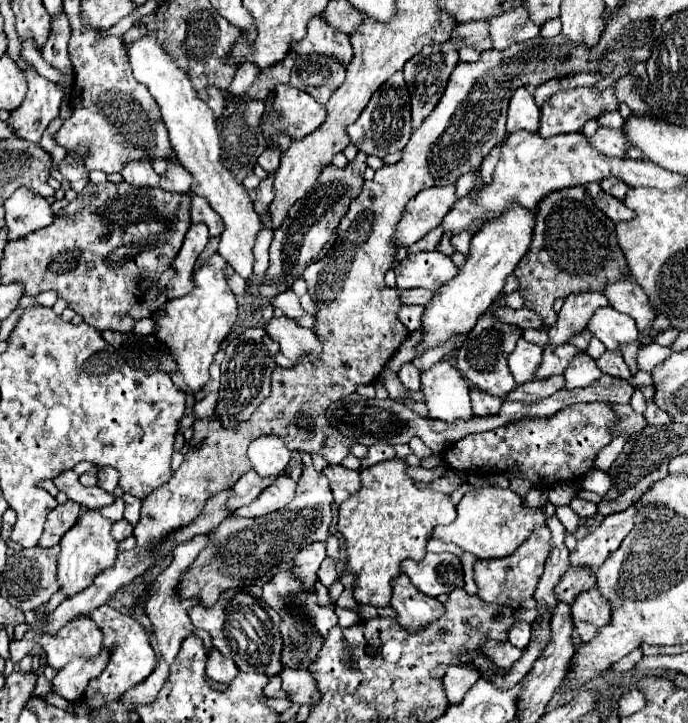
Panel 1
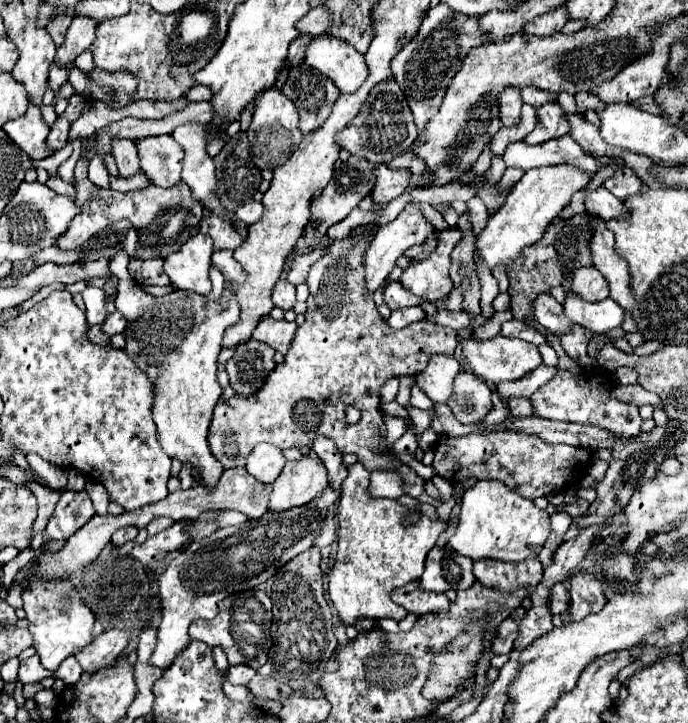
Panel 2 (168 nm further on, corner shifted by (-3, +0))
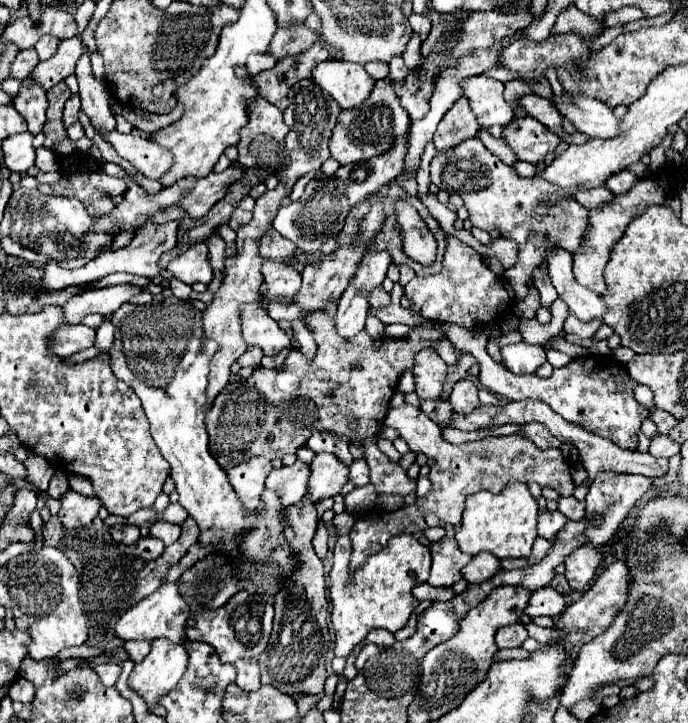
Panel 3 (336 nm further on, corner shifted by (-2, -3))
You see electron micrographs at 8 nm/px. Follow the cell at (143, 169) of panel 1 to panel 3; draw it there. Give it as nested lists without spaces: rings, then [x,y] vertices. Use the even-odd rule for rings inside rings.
[[[88,50],[82,54],[82,60],[78,60],[78,64],[76,64],[76,78],[80,84],[82,112],[90,118],[92,126],[98,132],[102,132],[102,136],[108,136],[110,132],[116,130],[116,120],[114,120],[112,110],[108,106],[110,90],[104,86],[104,82],[98,82],[92,76]]]

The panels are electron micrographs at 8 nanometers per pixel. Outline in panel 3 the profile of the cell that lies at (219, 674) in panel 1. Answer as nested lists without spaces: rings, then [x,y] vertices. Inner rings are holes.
[[[238,660],[236,670],[238,670],[236,684],[238,684],[242,690],[258,690],[258,688],[260,688],[258,662],[254,662],[254,660]]]

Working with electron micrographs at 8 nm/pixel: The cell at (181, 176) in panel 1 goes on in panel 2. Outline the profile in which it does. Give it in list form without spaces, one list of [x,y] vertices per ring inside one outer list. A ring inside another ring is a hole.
[[[171,135],[147,137],[135,145],[139,153],[139,165],[153,185],[173,187],[181,181],[183,149]]]

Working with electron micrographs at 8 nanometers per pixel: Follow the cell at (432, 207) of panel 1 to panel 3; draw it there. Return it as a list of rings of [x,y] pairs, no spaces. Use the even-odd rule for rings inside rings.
[[[374,250],[362,258],[360,268],[356,270],[346,292],[338,300],[336,328],[342,338],[348,340],[364,328],[370,310],[368,294],[384,282],[390,264],[392,256],[388,250]]]

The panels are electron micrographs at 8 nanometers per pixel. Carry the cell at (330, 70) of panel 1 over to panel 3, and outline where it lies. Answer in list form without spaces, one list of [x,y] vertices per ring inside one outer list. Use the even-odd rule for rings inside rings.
[[[312,78],[300,80],[288,90],[288,108],[284,110],[284,120],[290,126],[290,132],[286,134],[286,150],[292,162],[290,166],[278,172],[278,178],[290,180],[290,184],[294,184],[296,178],[308,174],[310,170],[320,168],[330,158],[328,140],[332,134],[332,128],[338,122],[340,112],[342,108],[336,104],[336,100],[326,90],[322,90]]]

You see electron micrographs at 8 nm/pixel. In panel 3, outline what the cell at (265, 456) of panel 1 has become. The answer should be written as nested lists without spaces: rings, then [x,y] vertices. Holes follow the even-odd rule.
[[[254,456],[228,470],[228,480],[246,508],[256,508],[260,504],[264,480],[270,474],[270,470],[272,470],[270,460],[262,456]]]

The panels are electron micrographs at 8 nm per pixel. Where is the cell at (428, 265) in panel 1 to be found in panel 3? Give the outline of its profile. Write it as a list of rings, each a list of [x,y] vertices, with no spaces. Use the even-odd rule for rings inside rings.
[[[444,234],[444,238],[446,238],[446,252],[444,252],[440,274],[424,276],[424,278],[416,276],[404,286],[406,290],[404,294],[412,302],[410,310],[434,322],[454,322],[466,328],[472,328],[476,324],[482,326],[486,322],[506,318],[512,308],[512,300],[506,288],[502,286],[502,278],[496,276],[482,262],[482,256],[474,248],[464,244],[458,236]]]

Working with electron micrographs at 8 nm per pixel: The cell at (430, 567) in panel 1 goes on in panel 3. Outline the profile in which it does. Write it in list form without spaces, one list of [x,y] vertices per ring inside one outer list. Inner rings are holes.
[[[444,536],[438,542],[430,544],[432,552],[432,570],[428,584],[436,588],[450,588],[462,580],[462,568],[470,562],[472,556],[460,552],[454,536]]]

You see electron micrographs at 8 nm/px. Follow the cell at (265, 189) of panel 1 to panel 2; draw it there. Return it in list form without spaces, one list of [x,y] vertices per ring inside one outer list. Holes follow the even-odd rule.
[[[245,201],[239,209],[237,209],[237,217],[239,217],[239,221],[243,221],[243,223],[255,223],[255,221],[259,221],[259,217],[261,217],[261,213],[263,213],[263,205],[261,203],[257,203],[257,201]]]

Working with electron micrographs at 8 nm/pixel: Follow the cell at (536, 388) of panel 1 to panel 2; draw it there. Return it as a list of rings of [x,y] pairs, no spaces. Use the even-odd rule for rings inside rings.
[[[603,367],[583,369],[583,377],[579,373],[559,369],[559,373],[555,373],[551,383],[547,383],[547,385],[543,385],[543,389],[535,391],[535,395],[531,397],[531,403],[535,405],[535,415],[543,417],[543,419],[597,425],[607,431],[613,431],[615,435],[635,437],[635,435],[639,435],[641,421],[643,421],[639,415],[639,407],[631,405],[631,403],[615,401],[607,393],[607,389],[611,389],[613,383],[615,383],[615,375]]]

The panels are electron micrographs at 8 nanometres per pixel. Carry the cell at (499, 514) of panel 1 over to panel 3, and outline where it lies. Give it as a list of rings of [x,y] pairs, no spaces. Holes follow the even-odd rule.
[[[508,484],[500,494],[480,490],[466,500],[460,530],[456,540],[460,550],[476,556],[480,552],[492,552],[496,558],[528,558],[534,540],[538,538],[538,502],[530,496],[526,484]]]

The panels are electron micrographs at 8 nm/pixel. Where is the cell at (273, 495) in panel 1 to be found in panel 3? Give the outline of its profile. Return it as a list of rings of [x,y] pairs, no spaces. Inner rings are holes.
[[[316,454],[310,462],[308,478],[308,498],[316,504],[324,498],[334,498],[340,494],[342,486],[348,482],[348,468],[332,454]]]

